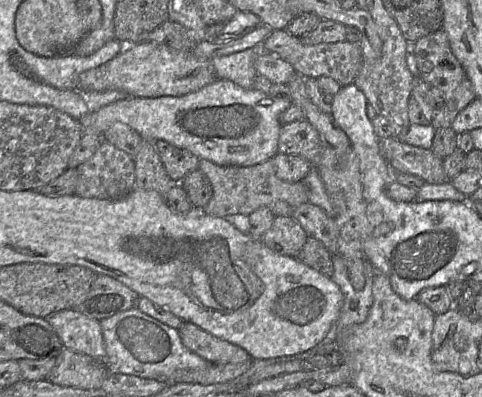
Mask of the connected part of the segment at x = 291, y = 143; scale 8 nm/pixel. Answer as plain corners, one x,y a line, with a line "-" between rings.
303,118
281,126
278,152
303,157
317,167
324,144
316,128

